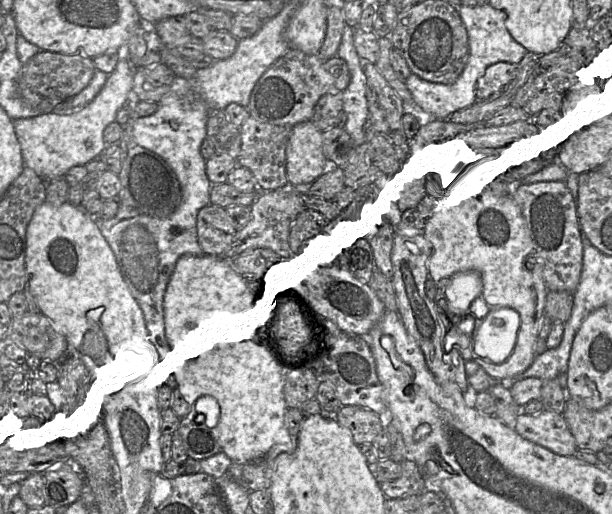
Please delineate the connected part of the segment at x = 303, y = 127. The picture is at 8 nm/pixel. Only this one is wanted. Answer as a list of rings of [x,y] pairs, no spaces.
[[[312,121],[293,126],[286,146],[288,187],[296,194],[303,195],[325,171],[322,133]]]

